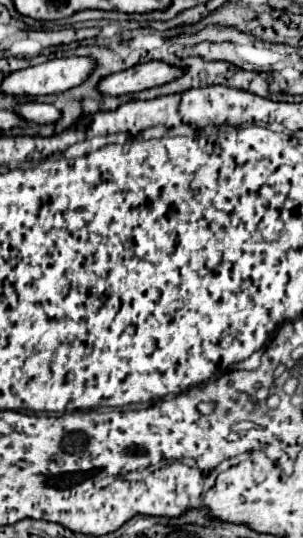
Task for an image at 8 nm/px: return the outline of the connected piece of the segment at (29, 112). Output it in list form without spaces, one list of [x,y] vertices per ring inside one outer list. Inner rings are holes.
[[[23,103],[17,113],[31,123],[57,123],[61,119],[61,111],[55,105],[45,105],[45,103]]]

